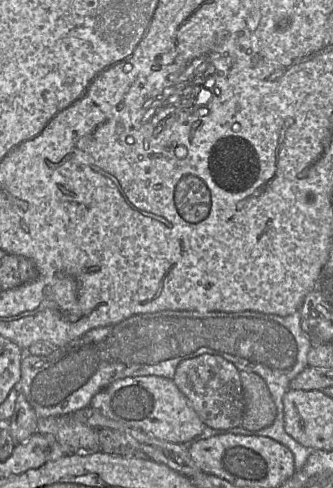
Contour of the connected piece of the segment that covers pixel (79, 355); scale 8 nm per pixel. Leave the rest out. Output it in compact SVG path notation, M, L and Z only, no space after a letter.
M162 310L134 315L112 326L91 329L46 356L25 353L21 362L18 389L39 418L73 415L90 407L92 398L115 380L149 375L172 379L177 367L184 360L203 354L219 355L232 362L239 371L254 372L264 380L275 406L275 418L271 425L252 431L252 435L269 437L288 448L294 457L295 471L298 471L304 466L312 450L295 441L284 431L283 396L290 389L291 381L308 366L307 355L310 349L311 340L301 327L300 310L285 317L256 311Z

